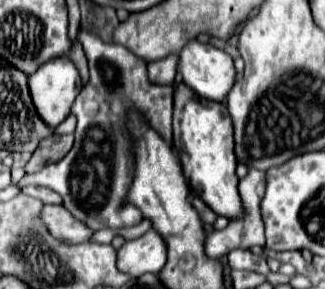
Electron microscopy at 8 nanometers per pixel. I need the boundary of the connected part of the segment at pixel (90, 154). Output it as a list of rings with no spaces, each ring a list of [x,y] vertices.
[[[80,30],[80,42],[84,46],[90,80],[78,94],[72,114],[78,118],[74,148],[56,164],[44,166],[36,174],[26,174],[20,186],[42,184],[58,192],[64,200],[64,208],[92,230],[134,226],[142,220],[142,214],[134,206],[122,206],[130,180],[132,180],[132,150],[130,134],[124,132],[128,108],[138,108],[146,122],[158,130],[168,142],[172,142],[172,86],[158,86],[148,80],[146,62],[136,58],[128,48],[104,44],[96,34]]]

